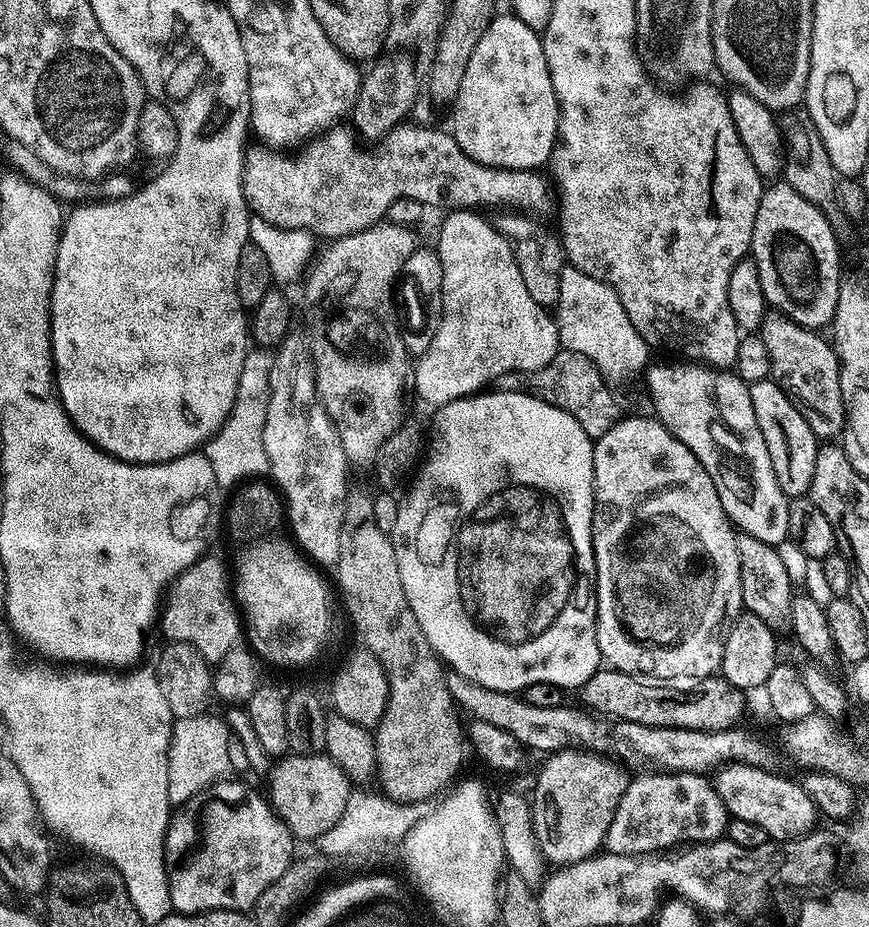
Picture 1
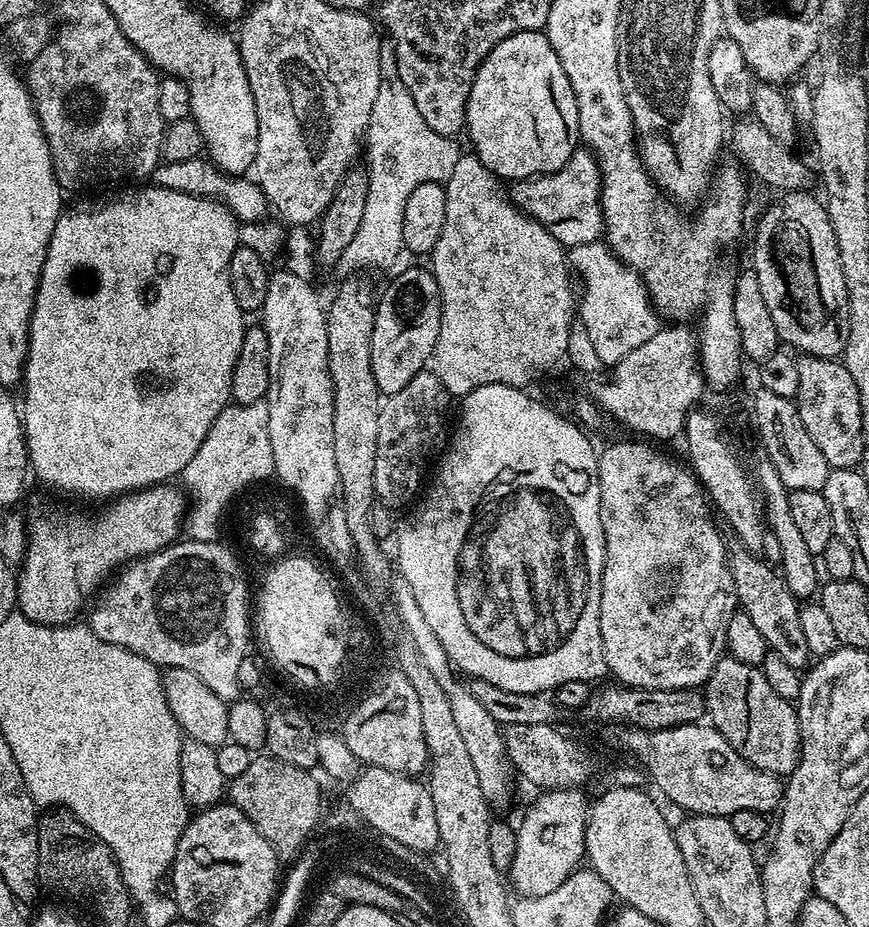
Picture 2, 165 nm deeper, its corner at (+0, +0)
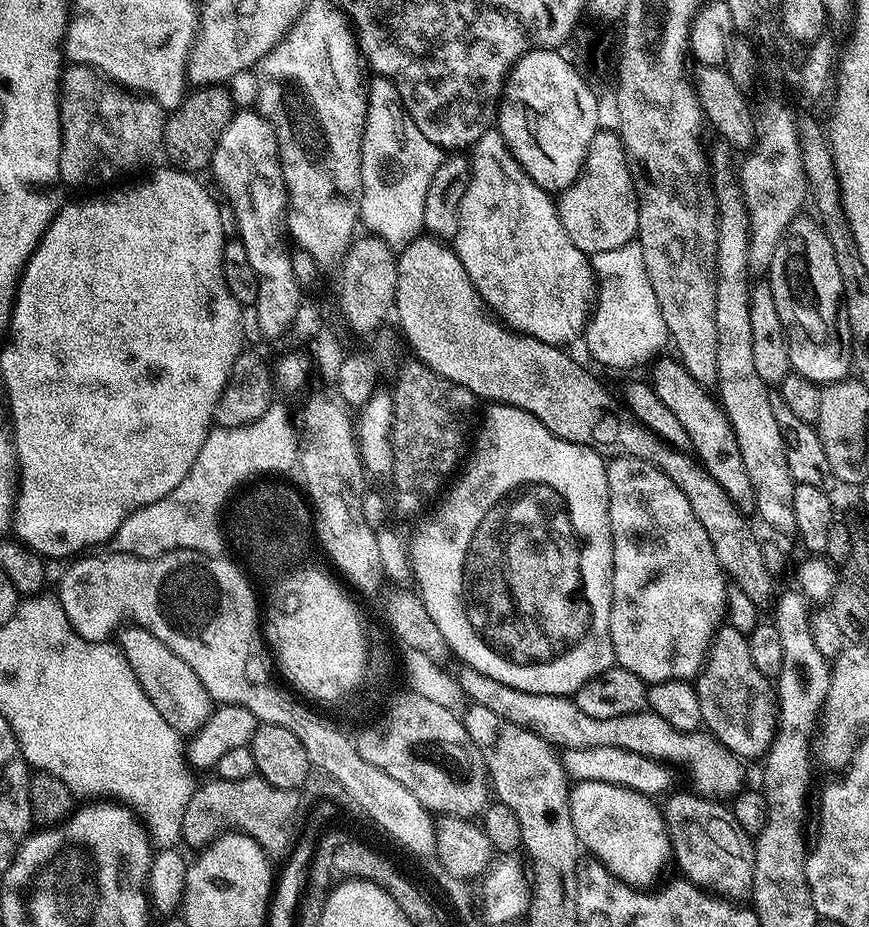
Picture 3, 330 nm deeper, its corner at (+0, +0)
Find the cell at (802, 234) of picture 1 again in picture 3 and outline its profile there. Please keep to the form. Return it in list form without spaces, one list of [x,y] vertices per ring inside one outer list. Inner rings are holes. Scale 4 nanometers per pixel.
[[[797,218],[778,242],[778,250],[774,250],[774,262],[770,262],[766,273],[766,283],[774,294],[774,306],[778,306],[778,318],[782,318],[782,326],[786,330],[792,372],[797,376],[805,376],[815,384],[833,384],[845,379],[852,372],[851,334],[847,318],[842,307],[843,284],[838,272],[834,250],[823,227],[815,220]]]

